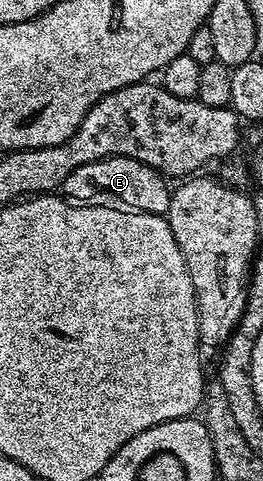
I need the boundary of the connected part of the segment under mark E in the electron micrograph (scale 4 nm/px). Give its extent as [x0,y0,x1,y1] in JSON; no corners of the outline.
[61,156,172,216]

